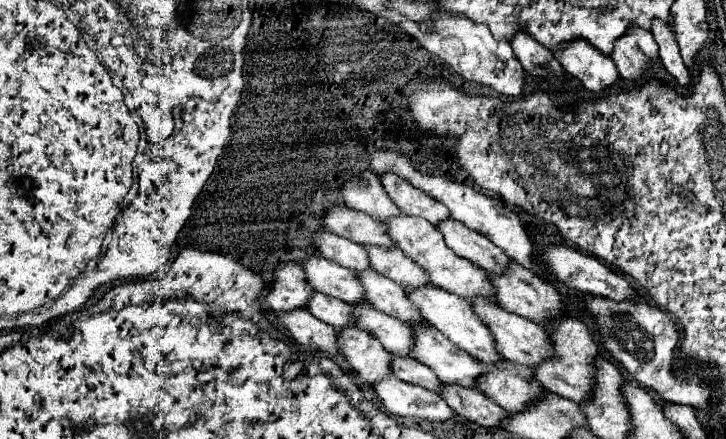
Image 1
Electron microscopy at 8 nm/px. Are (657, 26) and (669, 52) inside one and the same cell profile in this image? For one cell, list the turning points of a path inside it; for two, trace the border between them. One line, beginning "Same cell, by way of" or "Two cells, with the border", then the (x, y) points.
Same cell, by way of (670, 37)

